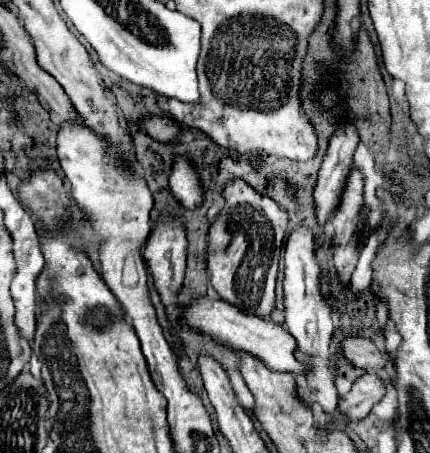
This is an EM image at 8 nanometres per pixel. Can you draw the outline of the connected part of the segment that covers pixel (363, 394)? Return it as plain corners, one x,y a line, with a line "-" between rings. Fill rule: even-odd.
363,373
349,393
339,397
341,417
347,421
363,419
371,413
373,405
385,397
385,383
375,373

